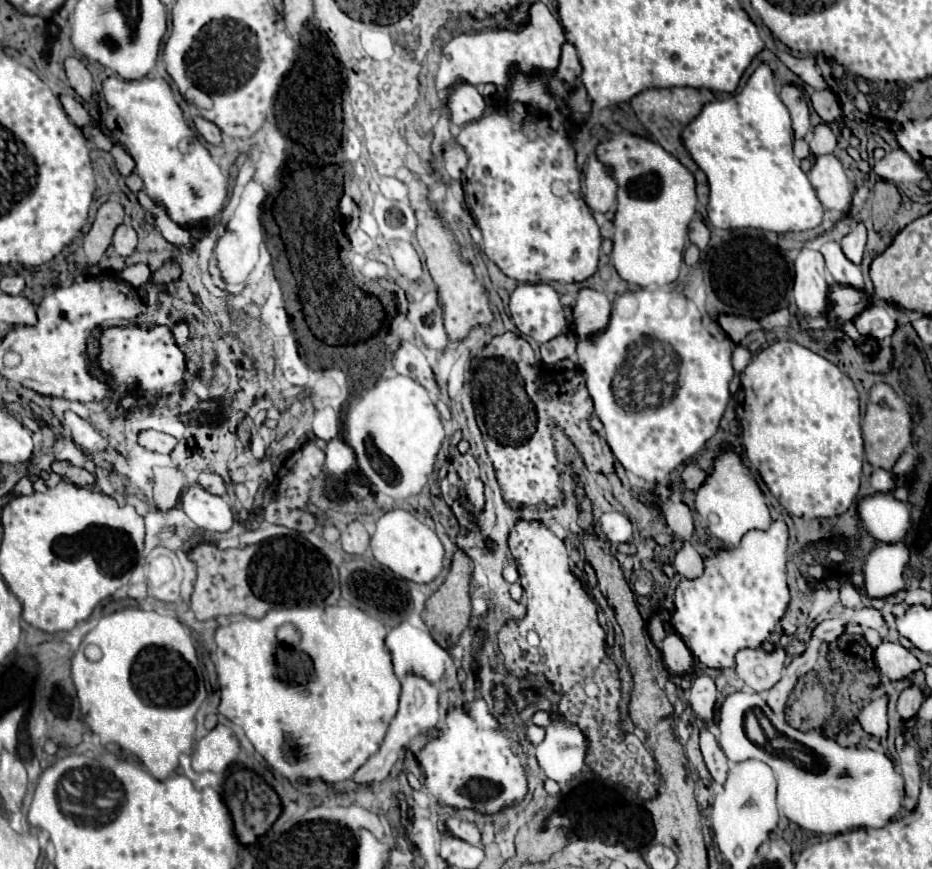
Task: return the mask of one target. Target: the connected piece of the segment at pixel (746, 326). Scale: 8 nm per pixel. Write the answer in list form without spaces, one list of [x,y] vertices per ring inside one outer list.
[[[719,316],[721,328],[727,332],[727,336],[737,344],[745,338],[745,334],[753,332],[753,322],[747,318],[735,318],[735,316]]]

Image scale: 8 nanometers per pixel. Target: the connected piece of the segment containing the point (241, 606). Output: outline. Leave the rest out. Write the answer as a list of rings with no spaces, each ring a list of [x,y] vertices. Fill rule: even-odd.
[[[197,544],[189,552],[189,560],[197,566],[197,580],[195,590],[191,594],[191,610],[197,616],[197,620],[211,620],[217,616],[231,616],[231,614],[245,614],[251,618],[263,618],[273,606],[265,600],[259,600],[257,596],[251,596],[251,588],[247,584],[249,574],[249,562],[251,552],[257,552],[257,548],[237,548],[237,550],[221,550],[215,544]]]

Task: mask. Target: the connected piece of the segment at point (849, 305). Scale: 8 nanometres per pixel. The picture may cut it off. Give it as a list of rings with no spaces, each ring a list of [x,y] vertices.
[[[837,284],[833,286],[831,298],[837,302],[837,306],[835,308],[829,306],[829,318],[839,316],[841,322],[851,322],[851,318],[855,314],[859,314],[867,304],[865,292],[859,292],[859,290],[847,288],[847,286],[837,286]]]

